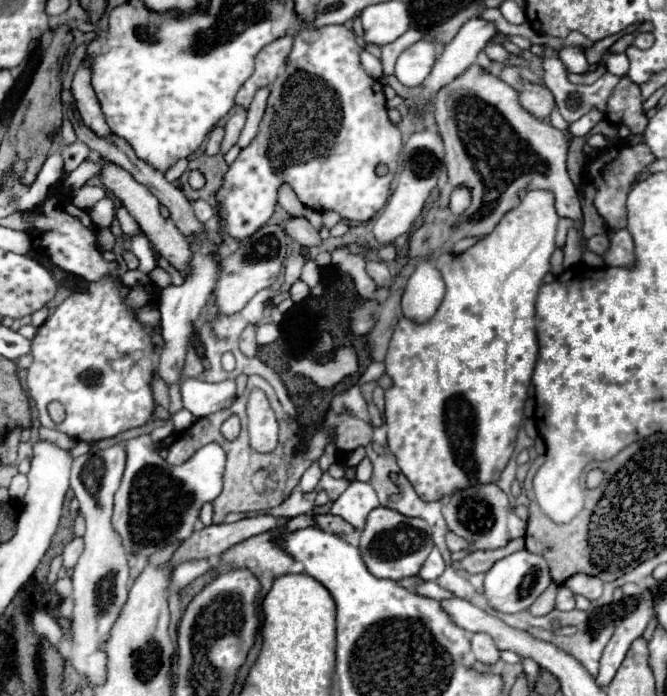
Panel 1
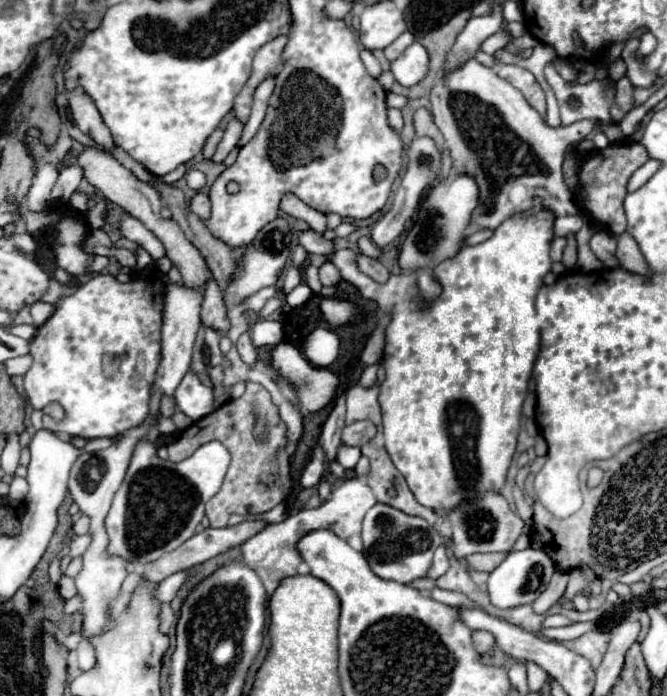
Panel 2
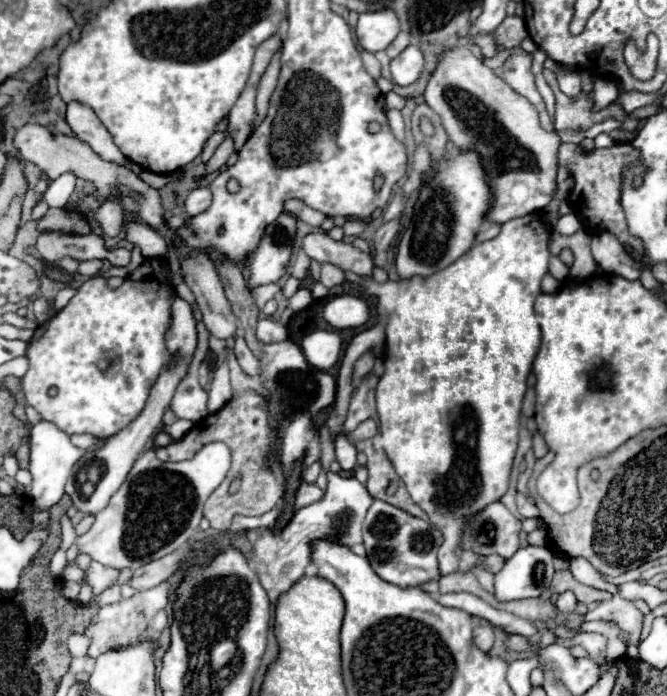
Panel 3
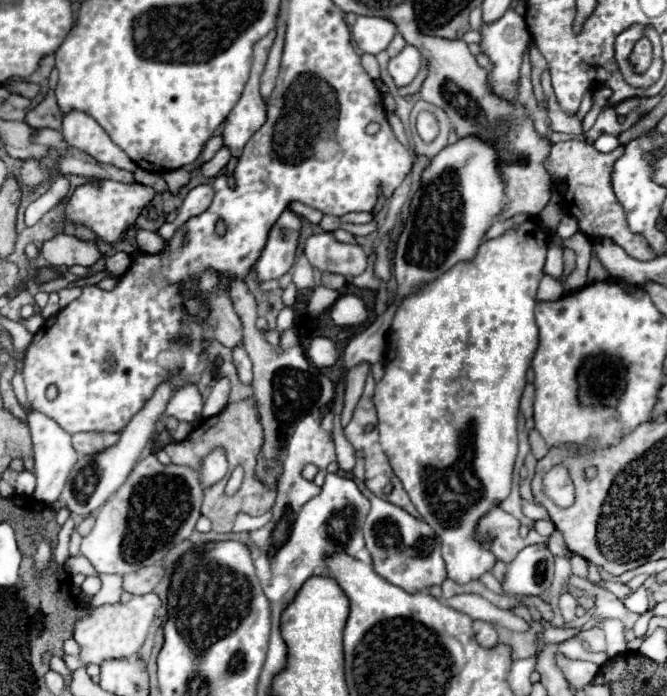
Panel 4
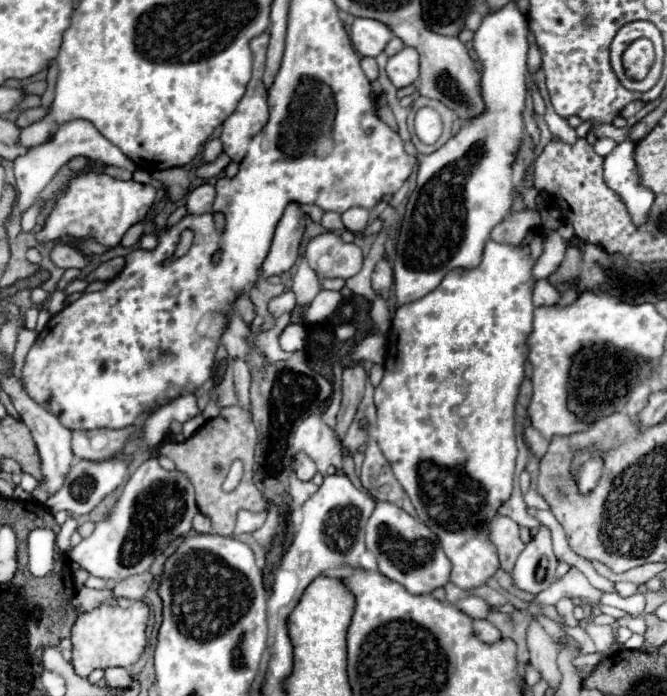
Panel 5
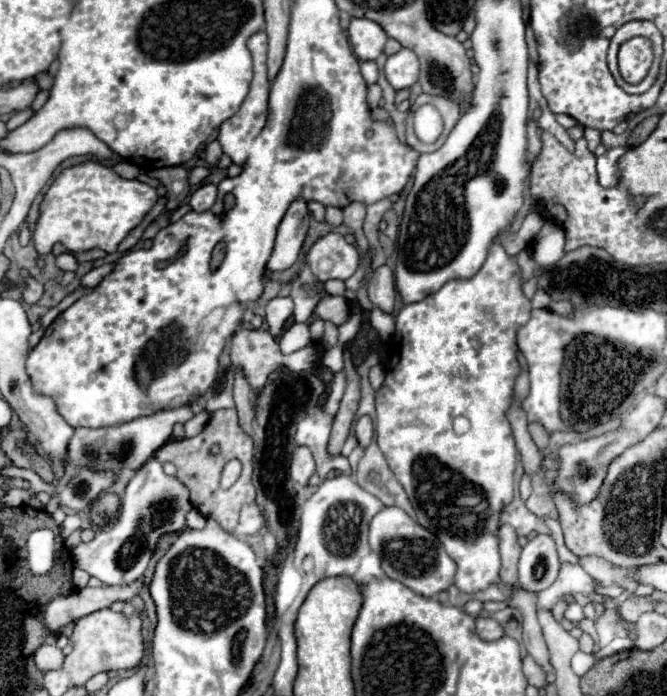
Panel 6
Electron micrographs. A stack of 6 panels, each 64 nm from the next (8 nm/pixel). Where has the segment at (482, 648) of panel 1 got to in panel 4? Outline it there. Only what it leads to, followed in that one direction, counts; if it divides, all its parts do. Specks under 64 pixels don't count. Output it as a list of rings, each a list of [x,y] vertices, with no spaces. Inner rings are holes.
[[[476,620],[474,622],[474,634],[476,634],[476,640],[480,646],[484,648],[494,648],[496,642],[498,642],[498,636],[496,636],[496,630],[490,622],[482,622],[482,620]]]

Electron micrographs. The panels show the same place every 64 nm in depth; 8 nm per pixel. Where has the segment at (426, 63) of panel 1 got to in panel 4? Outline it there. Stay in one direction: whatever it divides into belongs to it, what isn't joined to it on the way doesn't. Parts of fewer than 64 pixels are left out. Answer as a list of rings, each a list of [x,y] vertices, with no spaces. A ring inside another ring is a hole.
[[[406,46],[398,56],[390,58],[390,76],[394,78],[394,84],[400,86],[408,86],[418,70],[422,66],[422,54],[418,52],[416,46]]]

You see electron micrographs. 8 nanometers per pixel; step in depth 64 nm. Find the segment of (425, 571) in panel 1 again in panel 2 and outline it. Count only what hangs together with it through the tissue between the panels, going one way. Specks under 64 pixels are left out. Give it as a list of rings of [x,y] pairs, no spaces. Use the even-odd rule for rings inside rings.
[[[440,546],[436,552],[434,552],[434,558],[432,558],[432,564],[430,564],[430,570],[428,570],[428,578],[432,578],[432,580],[436,580],[436,578],[440,578],[446,570],[448,570],[448,566],[450,566],[450,560],[446,558],[446,552],[444,552],[444,546]]]

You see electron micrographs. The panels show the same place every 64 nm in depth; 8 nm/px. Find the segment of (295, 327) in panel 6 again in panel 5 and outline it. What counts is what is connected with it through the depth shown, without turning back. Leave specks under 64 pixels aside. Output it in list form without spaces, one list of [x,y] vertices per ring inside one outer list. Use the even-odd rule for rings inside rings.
[[[290,324],[280,336],[280,346],[286,352],[300,350],[300,348],[304,348],[304,338],[306,338],[304,326],[302,324]]]

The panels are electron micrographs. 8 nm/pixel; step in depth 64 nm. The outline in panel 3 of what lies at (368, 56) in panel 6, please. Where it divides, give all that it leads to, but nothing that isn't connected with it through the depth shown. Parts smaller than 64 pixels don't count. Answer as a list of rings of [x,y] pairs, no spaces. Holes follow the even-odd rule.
[[[390,8],[360,14],[356,26],[358,44],[368,52],[386,50],[386,46],[398,36],[398,32],[400,32],[400,20],[396,12]]]

